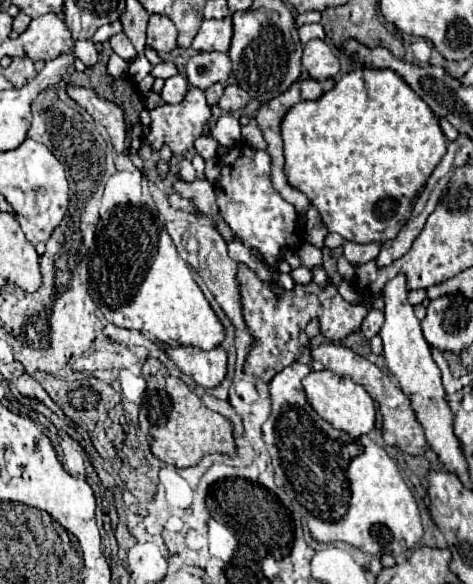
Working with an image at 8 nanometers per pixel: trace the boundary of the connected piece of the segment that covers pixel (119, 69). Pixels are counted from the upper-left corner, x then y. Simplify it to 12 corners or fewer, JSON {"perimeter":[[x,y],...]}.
{"perimeter":[[118,54],[108,60],[108,72],[120,78],[128,72],[128,62]]}

